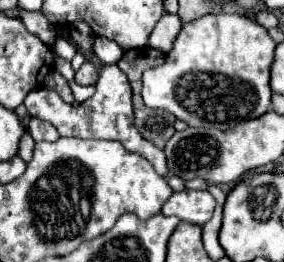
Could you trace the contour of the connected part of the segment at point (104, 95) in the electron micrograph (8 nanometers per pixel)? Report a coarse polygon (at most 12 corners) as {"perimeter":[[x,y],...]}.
{"perimeter":[[115,64],[77,108],[37,88],[27,112],[61,136],[117,140],[161,176],[165,152],[133,126],[133,92]]}

